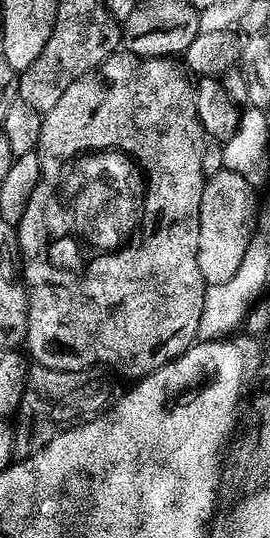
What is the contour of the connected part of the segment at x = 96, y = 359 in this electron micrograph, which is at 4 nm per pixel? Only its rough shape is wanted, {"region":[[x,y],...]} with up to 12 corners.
{"region":[[119,50],[43,115],[39,158],[130,148],[144,252],[82,280],[16,228],[34,364],[141,378],[198,340],[208,137],[173,59]]}

